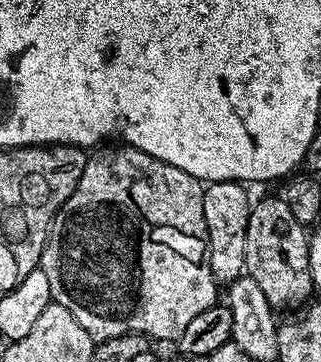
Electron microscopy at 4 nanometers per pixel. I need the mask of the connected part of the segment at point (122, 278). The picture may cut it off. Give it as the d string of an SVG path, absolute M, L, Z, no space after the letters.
M105 145L94 150L86 158L83 177L79 177L77 188L57 210L57 216L49 226L49 239L41 254L39 270L47 273L47 282L51 284L53 294L52 302L69 310L71 317L75 317L75 321L79 321L79 325L83 325L83 329L87 329L87 333L97 341L124 335L144 335L153 341L156 339L176 341L194 317L199 317L203 309L214 307L219 299L219 285L209 268L209 242L205 239L207 229L203 221L204 192L202 180L191 177L191 173L183 173L183 169L175 169L175 165L167 165L167 161L159 161L159 157L151 157L151 153L143 153L128 145Z

